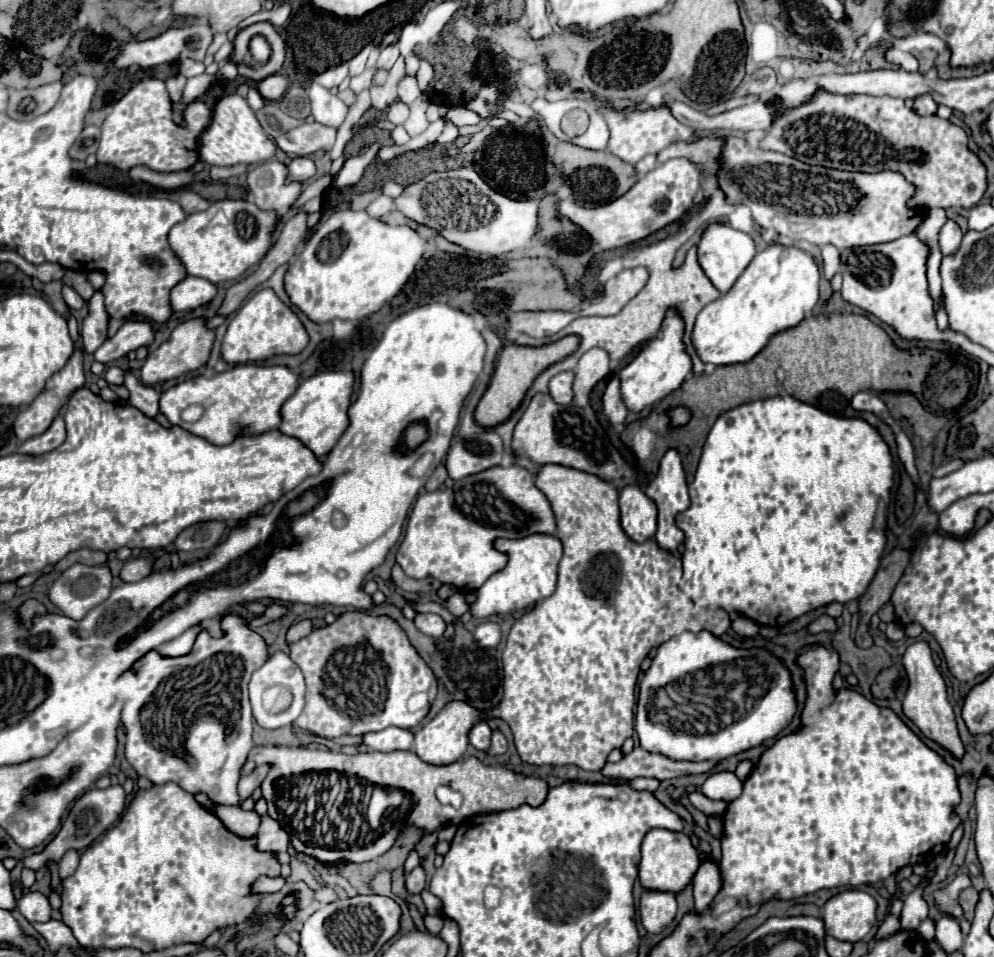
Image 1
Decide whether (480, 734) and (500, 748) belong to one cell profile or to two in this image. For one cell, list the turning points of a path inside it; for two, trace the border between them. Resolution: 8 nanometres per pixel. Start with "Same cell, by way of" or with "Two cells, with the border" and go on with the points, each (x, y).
Two cells, with the border (487, 753), (488, 748), (490, 747), (493, 729)

